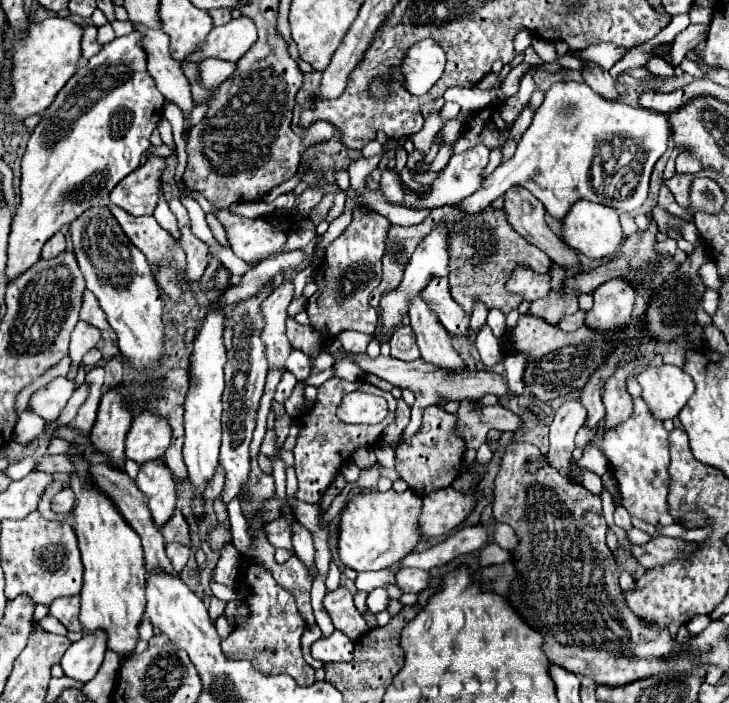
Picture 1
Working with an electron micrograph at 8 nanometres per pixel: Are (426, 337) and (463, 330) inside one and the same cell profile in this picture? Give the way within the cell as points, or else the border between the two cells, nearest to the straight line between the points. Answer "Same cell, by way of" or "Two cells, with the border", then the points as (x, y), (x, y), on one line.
Two cells, with the border (422, 292), (423, 299), (438, 315), (442, 326), (449, 333)

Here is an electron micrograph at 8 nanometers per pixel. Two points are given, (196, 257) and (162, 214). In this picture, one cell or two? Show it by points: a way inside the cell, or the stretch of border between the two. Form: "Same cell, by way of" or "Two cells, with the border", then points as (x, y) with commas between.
Two cells, with the border (169, 202), (170, 210), (172, 211), (172, 214), (176, 217), (178, 223), (178, 232), (180, 232), (179, 241)

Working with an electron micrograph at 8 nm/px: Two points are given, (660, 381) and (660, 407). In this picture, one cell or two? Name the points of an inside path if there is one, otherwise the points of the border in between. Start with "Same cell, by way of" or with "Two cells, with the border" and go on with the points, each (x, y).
Same cell, by way of (662, 394)

